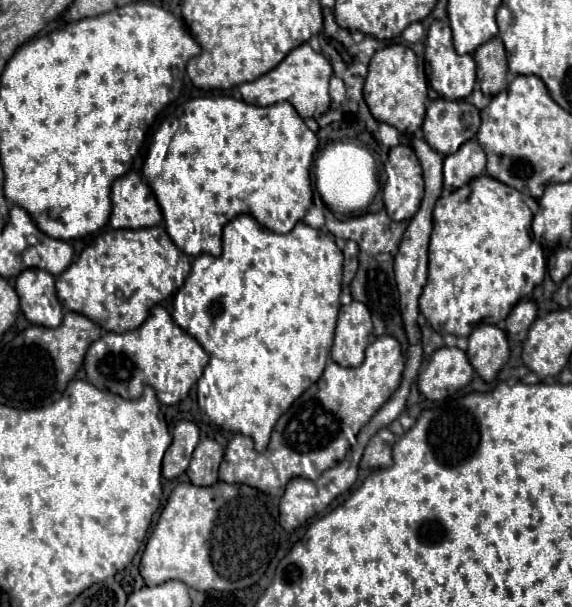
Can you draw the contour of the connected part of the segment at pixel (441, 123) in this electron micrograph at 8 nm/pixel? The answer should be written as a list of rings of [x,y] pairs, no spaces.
[[[436,99],[426,109],[422,133],[426,143],[442,153],[456,153],[462,143],[474,139],[480,127],[480,111],[466,101]]]

